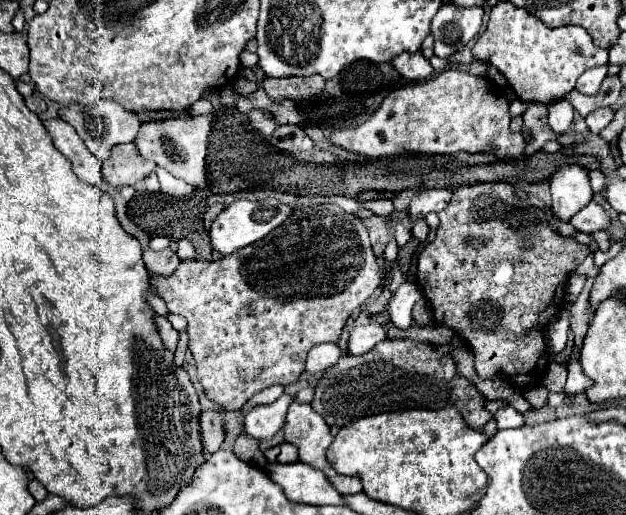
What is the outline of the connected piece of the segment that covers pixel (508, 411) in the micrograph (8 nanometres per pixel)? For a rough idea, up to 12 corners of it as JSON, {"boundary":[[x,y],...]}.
{"boundary":[[514,408],[496,412],[498,430],[522,426],[524,416]]}

